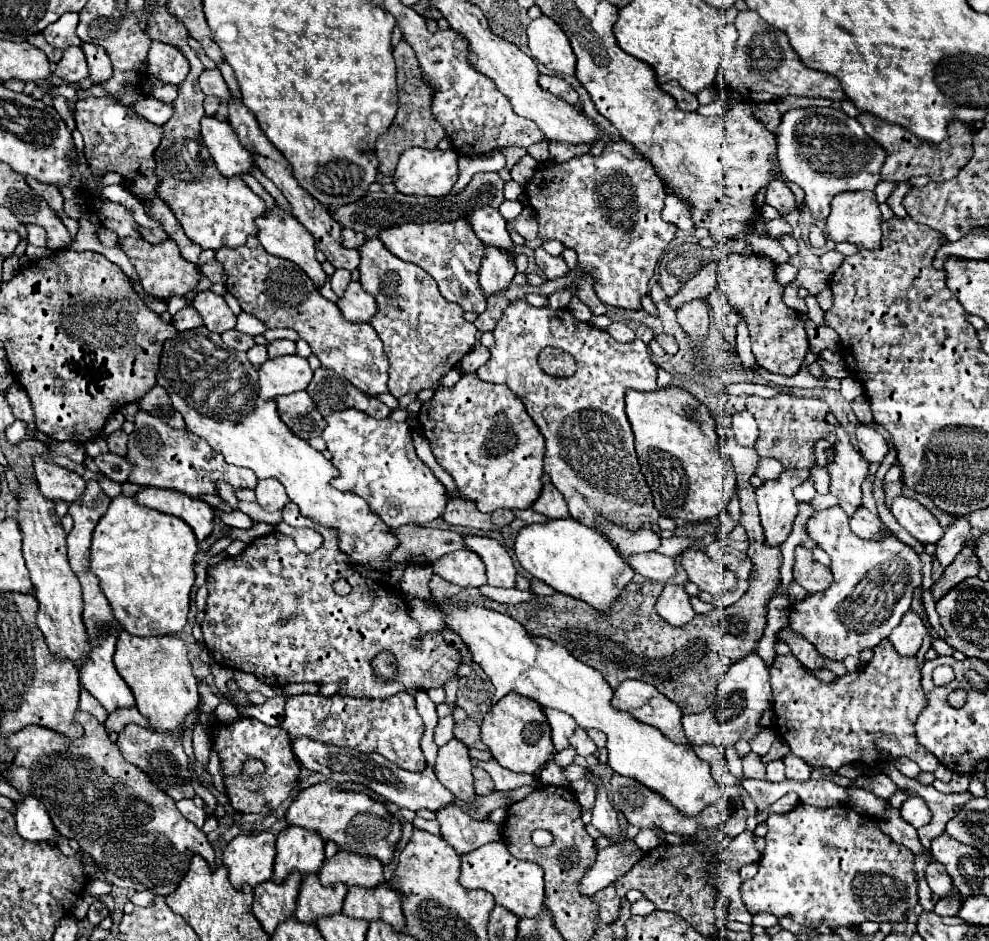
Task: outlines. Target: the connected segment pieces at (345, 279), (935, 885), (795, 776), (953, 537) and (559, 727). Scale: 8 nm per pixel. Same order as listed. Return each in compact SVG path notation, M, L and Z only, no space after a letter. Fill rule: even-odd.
M335 270L335 274L331 276L331 290L341 298L343 292L347 290L349 282L351 282L351 272L347 272L347 270Z
M931 860L931 862L927 864L927 868L923 870L923 874L925 874L925 880L927 880L929 888L933 890L933 894L937 894L937 896L943 898L943 896L949 896L949 894L953 892L951 876L947 876L945 868L943 868L939 862Z
M787 754L783 758L785 762L785 776L791 780L809 780L811 776L811 766L807 766L803 760L799 760L799 756L795 754Z
M955 518L955 524L947 528L945 536L935 544L935 558L939 560L941 568L947 568L955 560L955 556L963 548L963 542L967 540L967 536L971 536L971 532L973 528L967 524L967 520Z
M543 708L545 716L547 716L547 722L551 726L551 742L555 746L557 752L561 752L563 748L569 746L569 738L575 730L575 720L559 710L553 710L553 708Z

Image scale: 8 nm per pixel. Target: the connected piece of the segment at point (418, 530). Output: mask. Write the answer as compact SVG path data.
M407 524L395 528L399 548L393 552L393 562L399 564L431 564L437 558L463 548L463 534Z

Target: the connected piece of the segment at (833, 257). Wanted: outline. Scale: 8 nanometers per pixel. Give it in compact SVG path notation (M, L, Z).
M831 250L831 252L825 252L823 256L821 256L821 266L823 266L823 270L827 272L827 274L833 274L839 266L841 266L841 262L843 262L843 254L839 254L839 252L835 252L835 250Z

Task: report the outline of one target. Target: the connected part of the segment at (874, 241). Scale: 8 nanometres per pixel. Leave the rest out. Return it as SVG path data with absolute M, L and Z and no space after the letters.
M843 192L833 198L827 218L827 236L835 242L851 242L859 248L877 248L881 242L881 210L873 192Z

